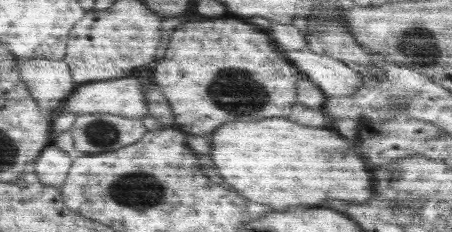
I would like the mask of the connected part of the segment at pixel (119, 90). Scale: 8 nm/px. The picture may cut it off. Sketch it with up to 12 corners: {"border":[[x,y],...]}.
{"border":[[133,76],[78,85],[62,112],[149,114],[144,90]]}

